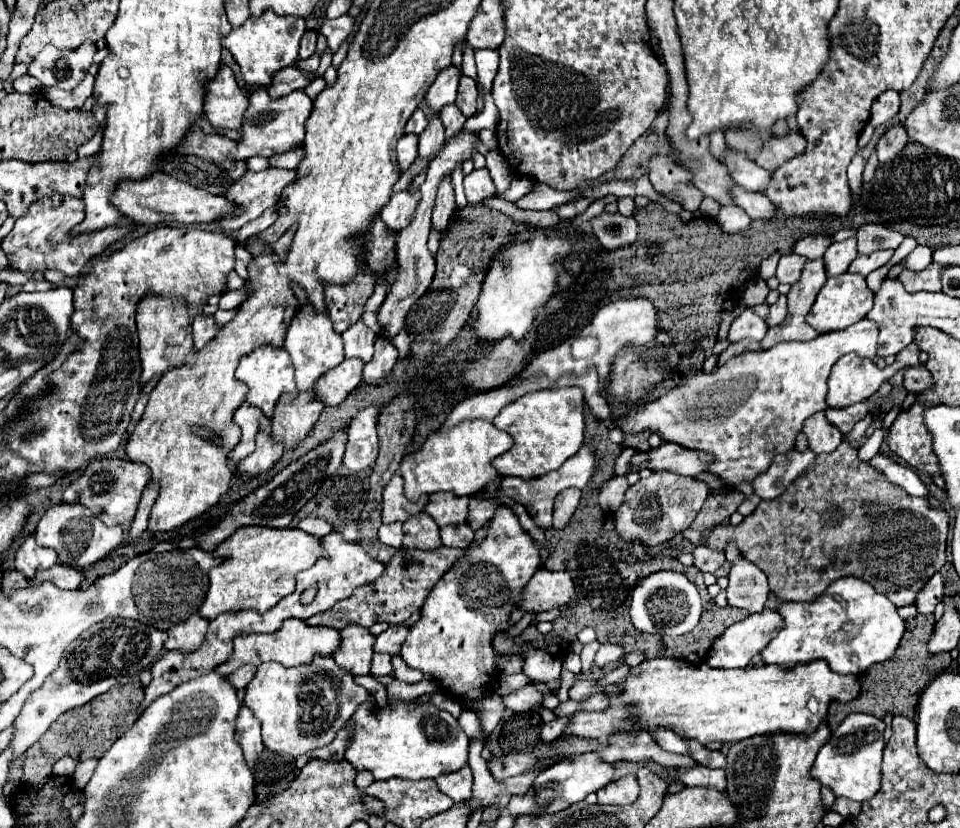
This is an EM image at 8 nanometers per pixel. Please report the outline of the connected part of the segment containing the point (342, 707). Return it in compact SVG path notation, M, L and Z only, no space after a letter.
M315 655L307 667L283 667L281 663L261 663L255 677L245 687L245 705L263 725L263 743L279 755L299 757L311 749L331 743L337 731L349 721L357 705L369 699L367 689L353 681L333 657Z

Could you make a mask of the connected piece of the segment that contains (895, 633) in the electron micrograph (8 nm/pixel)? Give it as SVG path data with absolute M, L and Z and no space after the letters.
M843 577L827 587L819 599L809 603L781 603L777 605L783 617L779 635L761 651L765 663L783 669L823 659L835 673L863 673L873 663L889 659L903 637L905 623L897 615L897 607L875 593L869 583L855 577Z

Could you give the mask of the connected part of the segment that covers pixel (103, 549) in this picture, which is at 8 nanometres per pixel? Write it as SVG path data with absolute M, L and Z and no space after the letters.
M59 503L47 509L43 519L37 525L35 539L41 547L51 547L57 551L59 561L69 567L87 567L95 561L103 559L109 551L113 551L123 541L123 529L119 525L107 527L103 525L87 507L79 503Z

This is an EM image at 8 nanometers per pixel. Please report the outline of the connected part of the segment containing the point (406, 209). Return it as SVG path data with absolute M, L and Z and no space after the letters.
M411 189L393 193L389 203L381 211L381 219L385 221L385 225L391 231L401 231L411 221L411 215L413 215L419 199L421 199L419 191L411 193Z

